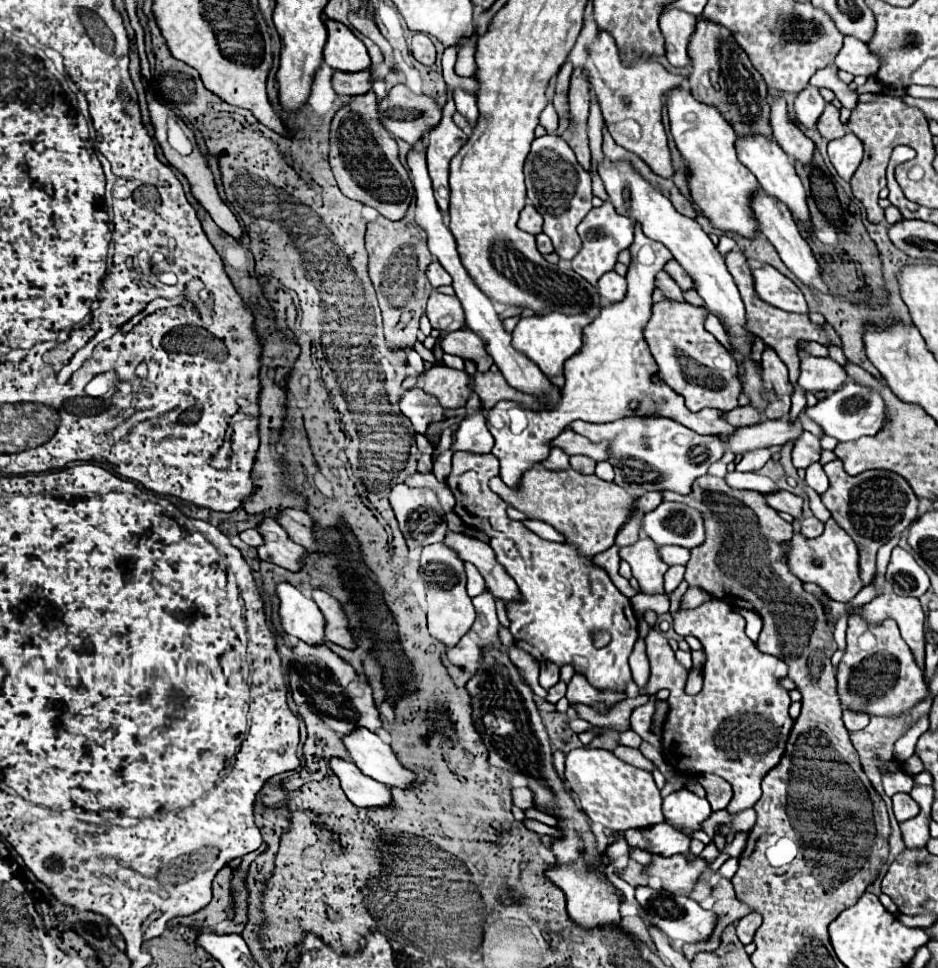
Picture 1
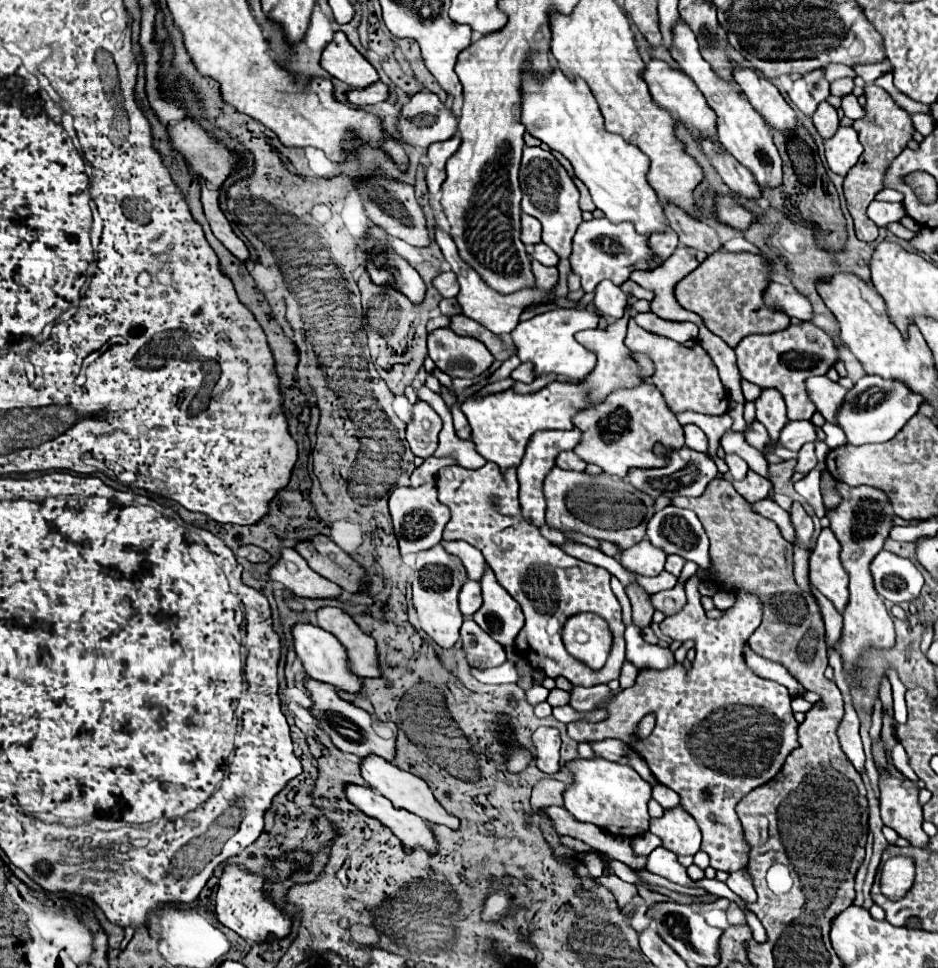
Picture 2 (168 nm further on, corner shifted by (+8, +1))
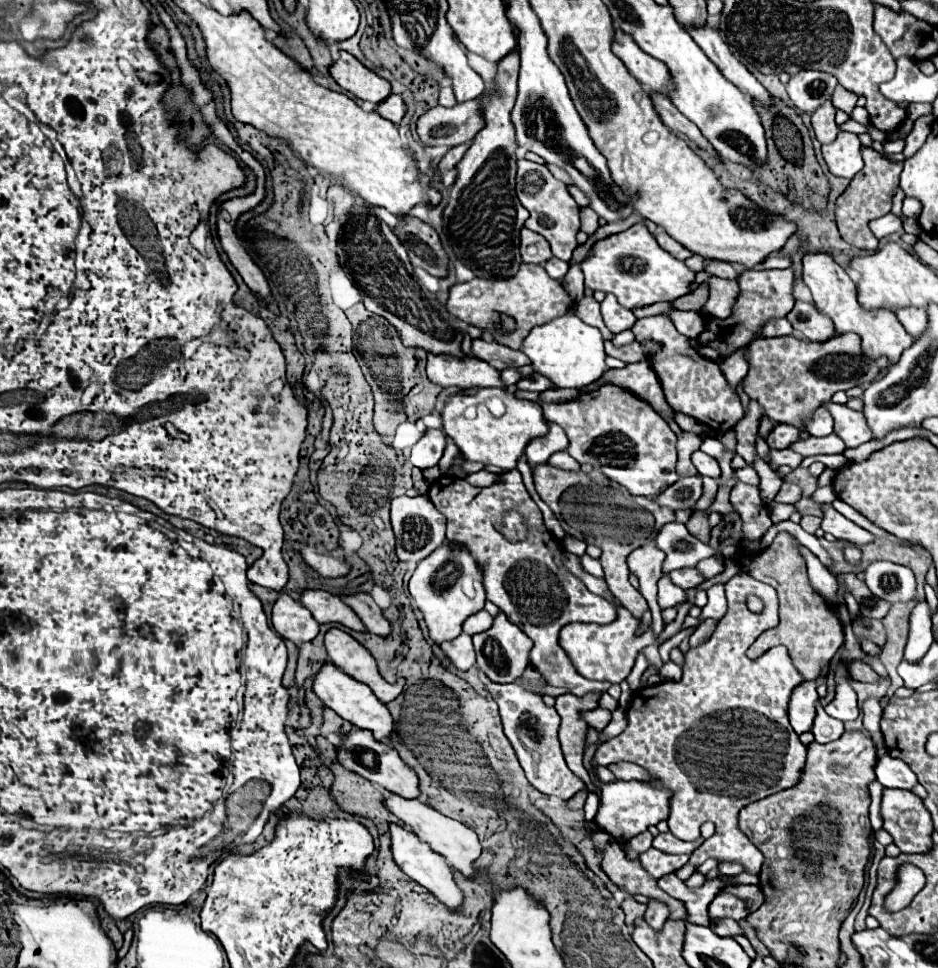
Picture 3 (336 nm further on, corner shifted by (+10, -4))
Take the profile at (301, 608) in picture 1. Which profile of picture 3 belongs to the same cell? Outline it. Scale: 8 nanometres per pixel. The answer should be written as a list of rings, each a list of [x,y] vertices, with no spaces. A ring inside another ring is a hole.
[[[330,660],[322,662],[320,670],[312,676],[312,690],[314,694],[328,706],[332,708],[336,714],[340,714],[344,720],[350,720],[354,726],[358,728],[368,728],[372,730],[374,738],[378,740],[386,740],[388,734],[394,730],[394,720],[388,712],[388,708],[372,694],[372,690],[364,684],[364,682],[358,682],[354,680],[352,676],[348,676],[346,672],[342,672],[336,664],[332,664]]]

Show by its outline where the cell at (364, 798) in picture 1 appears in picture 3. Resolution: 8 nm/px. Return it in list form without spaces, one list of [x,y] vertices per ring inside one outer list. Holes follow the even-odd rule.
[[[392,822],[390,824],[390,836],[392,836],[392,852],[394,852],[394,862],[400,866],[400,870],[410,876],[412,880],[416,880],[418,884],[422,884],[424,888],[428,888],[440,902],[444,902],[448,908],[458,910],[458,906],[462,904],[462,890],[456,886],[450,866],[446,864],[444,856],[434,852],[428,844],[424,844],[412,830],[406,830],[404,826]]]

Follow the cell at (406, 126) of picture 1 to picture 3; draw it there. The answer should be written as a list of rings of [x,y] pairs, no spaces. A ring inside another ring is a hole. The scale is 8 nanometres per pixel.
[[[468,100],[452,108],[434,106],[416,122],[418,136],[426,146],[458,146],[470,142],[482,126],[484,120],[476,100]]]

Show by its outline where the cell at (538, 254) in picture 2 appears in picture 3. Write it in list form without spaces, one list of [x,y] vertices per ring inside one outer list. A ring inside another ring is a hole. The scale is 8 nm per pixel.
[[[550,258],[550,260],[544,264],[544,270],[550,274],[550,278],[562,280],[562,278],[564,278],[564,274],[568,272],[568,262],[558,260],[558,258]]]

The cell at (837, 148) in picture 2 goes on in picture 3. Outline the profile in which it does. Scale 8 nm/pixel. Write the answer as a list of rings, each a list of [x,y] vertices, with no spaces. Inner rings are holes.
[[[838,132],[832,144],[822,146],[822,156],[834,176],[842,176],[848,180],[854,178],[854,174],[858,174],[864,166],[860,154],[860,140],[856,134],[850,132]]]

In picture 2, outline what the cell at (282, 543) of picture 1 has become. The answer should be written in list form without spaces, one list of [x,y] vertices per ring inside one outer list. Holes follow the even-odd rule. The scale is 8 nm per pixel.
[[[282,549],[282,559],[270,571],[270,579],[304,599],[338,599],[342,589],[310,569],[300,553]]]

